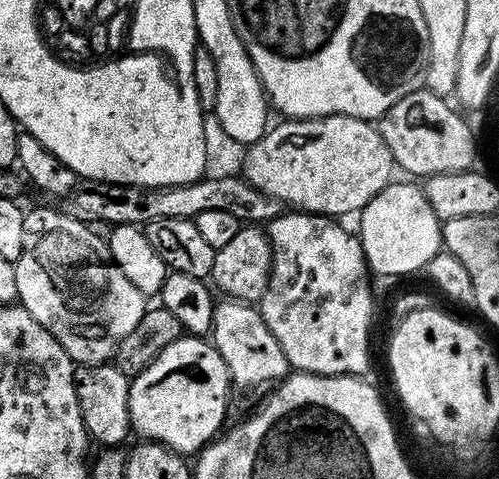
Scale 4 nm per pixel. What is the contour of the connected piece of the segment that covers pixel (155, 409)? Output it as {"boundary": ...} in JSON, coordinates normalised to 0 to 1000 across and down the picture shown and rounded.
{"boundary":[[[405,701],[355,706],[289,777],[261,791],[257,852],[267,904],[367,952],[395,950],[447,896],[453,829],[463,823],[461,779],[427,712]]]}

